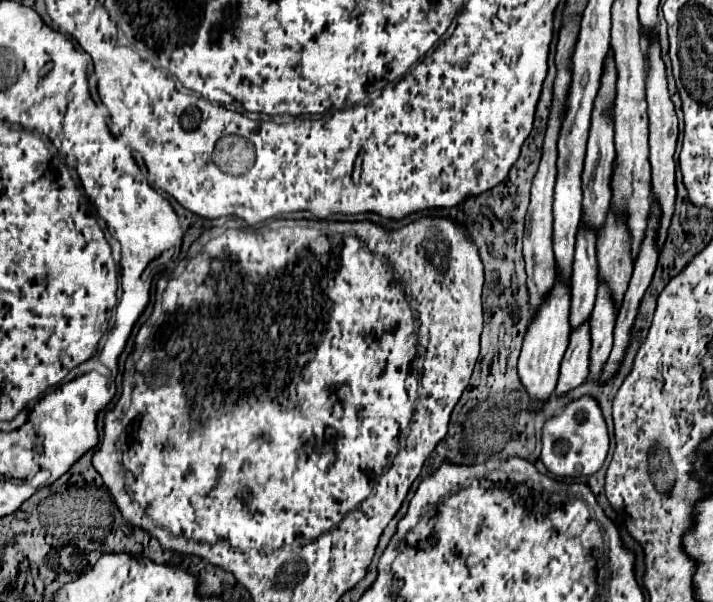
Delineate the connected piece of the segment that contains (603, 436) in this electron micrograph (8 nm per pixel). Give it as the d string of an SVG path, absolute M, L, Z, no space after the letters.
M582 397L570 403L562 415L546 421L542 431L542 463L548 473L560 479L576 479L580 475L594 475L608 455L608 431L598 403L590 397Z

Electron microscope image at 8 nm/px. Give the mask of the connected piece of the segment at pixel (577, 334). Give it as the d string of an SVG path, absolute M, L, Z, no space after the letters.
M588 323L578 327L570 335L570 345L564 353L562 365L560 365L560 379L556 385L556 395L566 395L568 391L580 387L588 377L588 351L590 351L590 339L588 339Z

